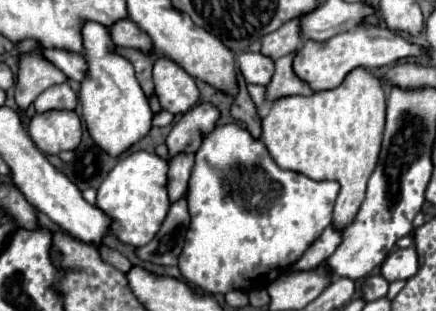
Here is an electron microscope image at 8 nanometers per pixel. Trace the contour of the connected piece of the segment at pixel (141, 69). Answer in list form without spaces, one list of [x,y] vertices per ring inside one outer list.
[[[112,45],[112,51],[114,51],[114,53],[120,53],[122,57],[126,57],[126,59],[134,65],[134,69],[136,69],[136,79],[138,79],[138,83],[140,83],[140,87],[142,87],[145,95],[150,97],[155,91],[152,80],[152,65],[154,65],[154,61],[156,61],[156,55],[146,57],[144,53],[136,51],[136,49],[118,49],[116,45]]]

